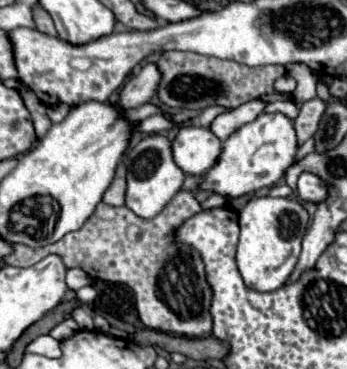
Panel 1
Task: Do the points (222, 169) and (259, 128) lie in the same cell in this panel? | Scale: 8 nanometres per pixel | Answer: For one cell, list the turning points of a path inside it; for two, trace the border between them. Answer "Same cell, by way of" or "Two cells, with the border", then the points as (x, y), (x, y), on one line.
Same cell, by way of (250, 135)

